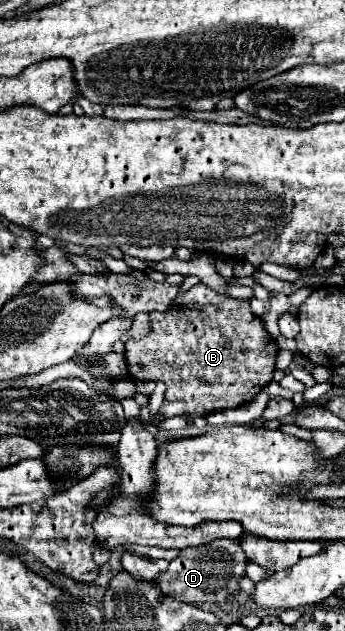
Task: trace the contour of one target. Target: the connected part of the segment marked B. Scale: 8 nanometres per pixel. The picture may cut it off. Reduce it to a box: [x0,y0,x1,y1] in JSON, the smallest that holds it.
[125,283,277,417]

